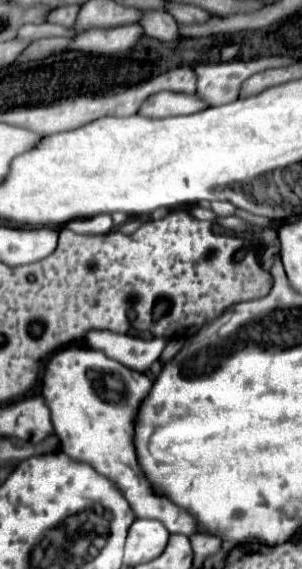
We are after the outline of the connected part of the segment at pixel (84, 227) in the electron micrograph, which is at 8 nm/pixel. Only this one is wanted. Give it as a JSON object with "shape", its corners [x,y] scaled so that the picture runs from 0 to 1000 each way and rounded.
{"shape":[[[321,376],[295,387],[248,387],[228,390],[215,401],[228,401],[248,411],[354,411],[374,404],[374,387],[354,376]]]}

